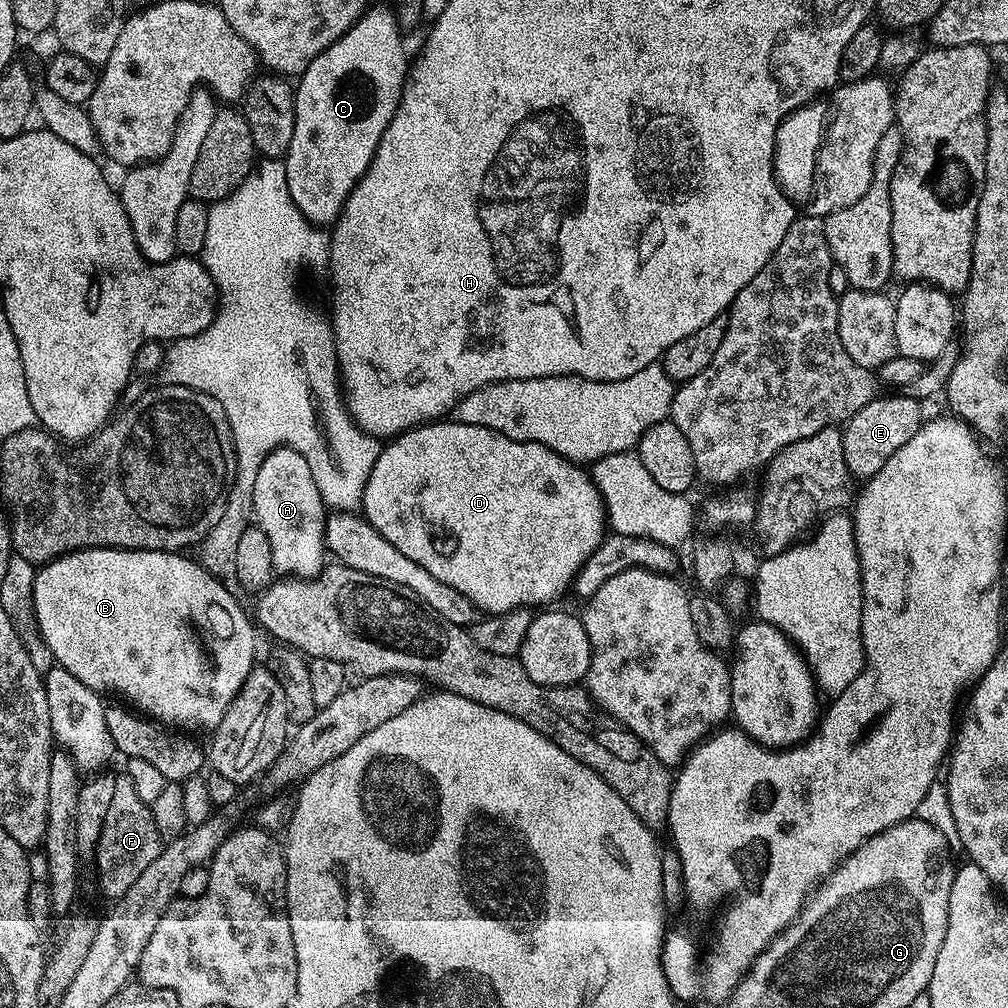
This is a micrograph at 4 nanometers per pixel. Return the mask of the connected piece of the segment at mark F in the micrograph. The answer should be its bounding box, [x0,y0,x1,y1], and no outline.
[94,775,162,898]

